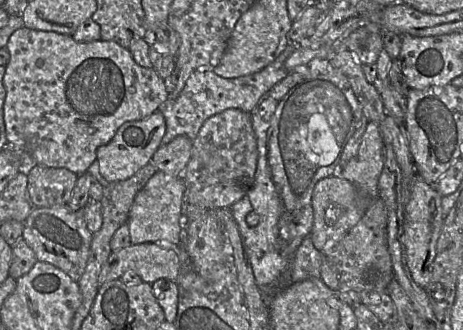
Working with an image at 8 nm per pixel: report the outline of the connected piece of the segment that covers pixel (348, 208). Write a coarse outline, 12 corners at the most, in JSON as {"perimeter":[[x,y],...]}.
{"perimeter":[[341,176],[312,195],[310,237],[323,252],[361,220],[372,199]]}

